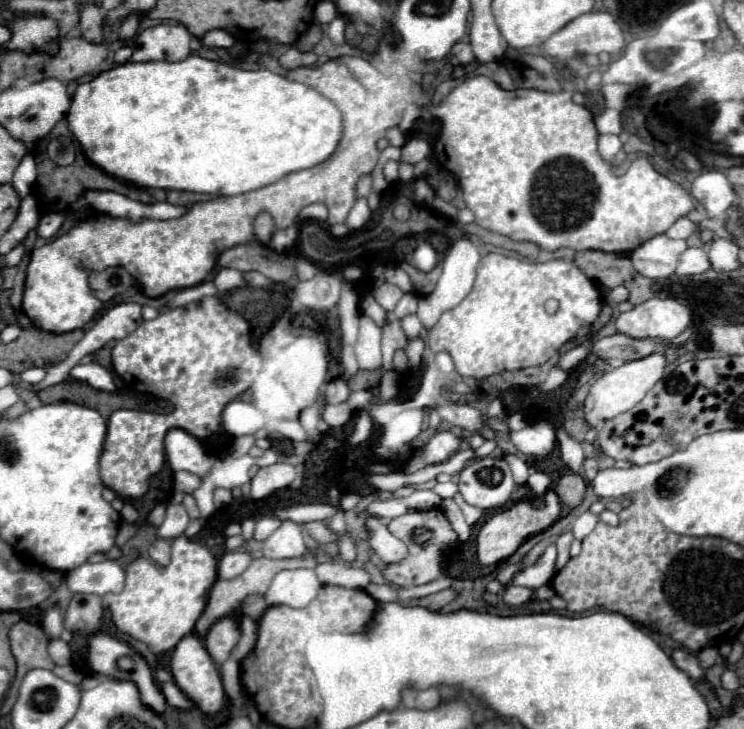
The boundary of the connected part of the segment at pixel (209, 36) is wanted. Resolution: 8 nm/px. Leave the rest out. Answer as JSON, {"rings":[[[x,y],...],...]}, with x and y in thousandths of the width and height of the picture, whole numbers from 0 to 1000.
{"rings":[[[281,41],[270,58],[278,63],[278,66],[308,66],[313,60],[313,49],[302,41]]]}

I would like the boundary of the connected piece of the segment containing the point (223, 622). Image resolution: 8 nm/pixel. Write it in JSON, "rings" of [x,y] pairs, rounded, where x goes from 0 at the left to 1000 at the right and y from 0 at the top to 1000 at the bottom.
{"rings":[[[302,845],[281,861],[273,881],[276,881],[276,889],[281,892],[286,908],[300,911],[308,903],[310,892],[319,886],[321,875],[324,875],[324,864],[321,864],[319,845]]]}

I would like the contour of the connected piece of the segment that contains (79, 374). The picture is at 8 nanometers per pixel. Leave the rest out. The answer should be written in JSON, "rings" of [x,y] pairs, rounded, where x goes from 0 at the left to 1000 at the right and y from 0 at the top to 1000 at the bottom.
{"rings":[[[122,497],[122,499],[103,499],[95,510],[95,519],[101,521],[112,521],[117,527],[122,527],[125,532],[130,535],[141,535],[141,538],[152,538],[155,535],[155,527],[152,527],[152,519],[149,519],[149,510],[141,508],[138,502]]]}

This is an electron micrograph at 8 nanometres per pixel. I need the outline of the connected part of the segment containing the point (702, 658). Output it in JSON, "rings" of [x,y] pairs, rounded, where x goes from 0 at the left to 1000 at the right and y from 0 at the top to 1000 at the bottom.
{"rings":[[[945,889],[940,897],[937,897],[937,903],[940,903],[940,908],[942,908],[942,914],[945,916],[956,916],[961,908],[964,908],[964,903],[966,903],[966,889]]]}

